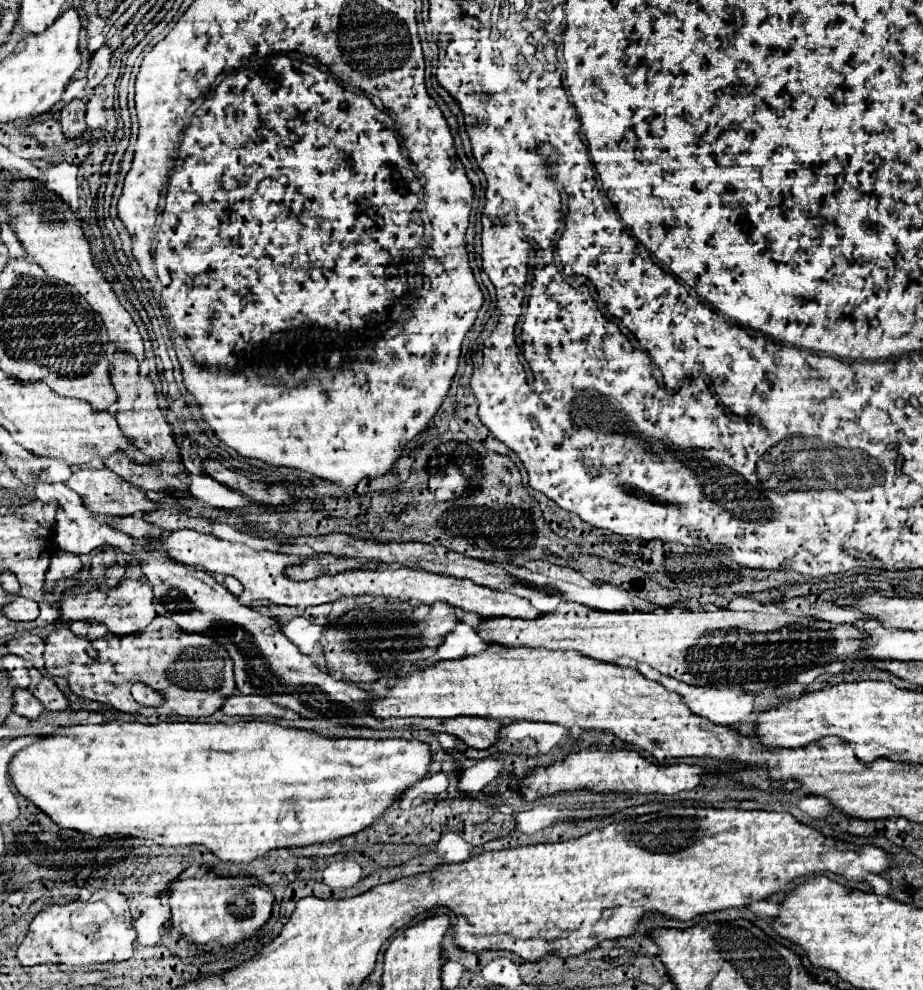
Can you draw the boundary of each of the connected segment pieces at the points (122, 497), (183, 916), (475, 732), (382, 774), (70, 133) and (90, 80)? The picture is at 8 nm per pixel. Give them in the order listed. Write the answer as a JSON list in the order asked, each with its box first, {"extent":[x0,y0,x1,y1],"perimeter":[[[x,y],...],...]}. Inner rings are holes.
[{"extent":[65,470,155,516],"perimeter":[[[75,470],[71,478],[65,482],[73,492],[77,492],[83,500],[83,506],[95,514],[103,516],[127,516],[135,512],[147,512],[155,508],[155,502],[149,500],[139,488],[131,486],[121,476],[115,476],[111,470]]]},{"extent":[169,871,273,950],"perimeter":[[[213,871],[203,878],[185,878],[175,884],[173,894],[169,898],[173,922],[179,924],[183,938],[191,946],[203,946],[197,950],[213,950],[217,946],[231,948],[235,944],[245,942],[247,938],[255,936],[269,920],[273,894],[257,884],[243,884],[243,878],[229,880],[227,877],[215,875]]]},{"extent":[429,718,499,748],"perimeter":[[[429,718],[429,730],[433,732],[449,732],[461,738],[465,744],[473,748],[489,748],[495,744],[495,732],[499,732],[497,720],[489,718]]]},{"extent":[9,720,433,862],"perimeter":[[[241,720],[235,724],[223,722],[159,722],[159,724],[139,724],[139,722],[109,722],[101,726],[69,726],[59,728],[55,734],[45,736],[43,740],[19,750],[11,764],[9,774],[27,800],[39,806],[45,814],[51,816],[55,824],[61,828],[71,828],[77,832],[85,832],[91,836],[137,836],[143,840],[153,840],[159,846],[191,846],[201,844],[209,848],[223,862],[251,862],[259,856],[265,856],[269,850],[291,848],[291,846],[309,846],[317,842],[333,842],[351,834],[357,834],[379,820],[389,806],[393,806],[409,786],[427,778],[429,766],[433,762],[431,746],[421,740],[365,740],[365,738],[325,738],[313,730],[301,728],[285,728],[277,722],[261,722],[261,720]]]},{"extent":[59,98,87,138],"perimeter":[[[75,98],[67,106],[63,106],[59,122],[61,122],[63,132],[65,132],[67,138],[75,138],[75,136],[79,136],[79,134],[85,132],[87,126],[85,126],[83,116],[85,116],[85,102],[83,100]]]},{"extent":[87,46,113,88],"perimeter":[[[101,46],[93,54],[93,58],[89,60],[89,70],[87,70],[87,86],[89,88],[99,86],[103,82],[103,78],[107,76],[107,72],[111,68],[111,62],[109,62],[111,60],[111,54],[113,54],[111,46]]]}]

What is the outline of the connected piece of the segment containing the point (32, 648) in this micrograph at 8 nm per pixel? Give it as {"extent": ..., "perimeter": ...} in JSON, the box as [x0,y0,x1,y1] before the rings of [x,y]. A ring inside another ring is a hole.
{"extent":[7,634,45,660],"perimeter":[[[23,634],[23,636],[11,638],[11,640],[7,642],[7,650],[9,650],[11,654],[17,654],[17,656],[25,658],[25,660],[31,660],[31,658],[35,658],[35,656],[41,656],[41,654],[43,654],[43,648],[45,648],[43,638],[31,636],[31,634]]]}

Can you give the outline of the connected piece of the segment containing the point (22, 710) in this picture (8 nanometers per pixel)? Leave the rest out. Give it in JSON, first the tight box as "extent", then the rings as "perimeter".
{"extent":[13,688,43,718],"perimeter":[[[15,688],[13,712],[25,718],[37,718],[43,712],[43,704],[39,704],[39,700],[27,688]]]}

